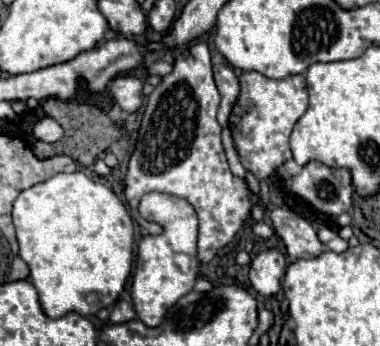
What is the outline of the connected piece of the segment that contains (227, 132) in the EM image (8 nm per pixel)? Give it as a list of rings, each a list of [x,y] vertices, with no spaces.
[[[223,128],[221,136],[222,144],[231,172],[235,176],[245,179],[246,169],[244,168],[244,166],[242,166],[238,153],[235,149],[231,130],[229,128]]]

